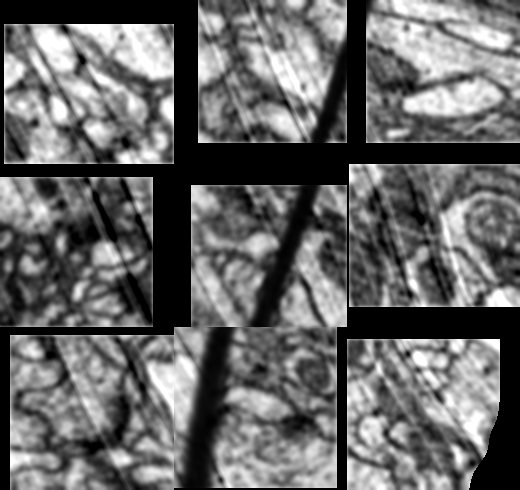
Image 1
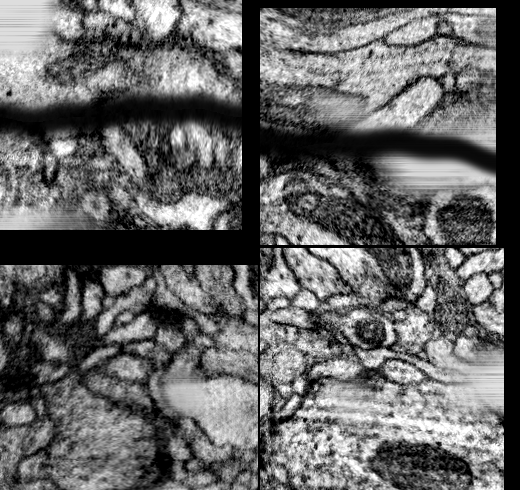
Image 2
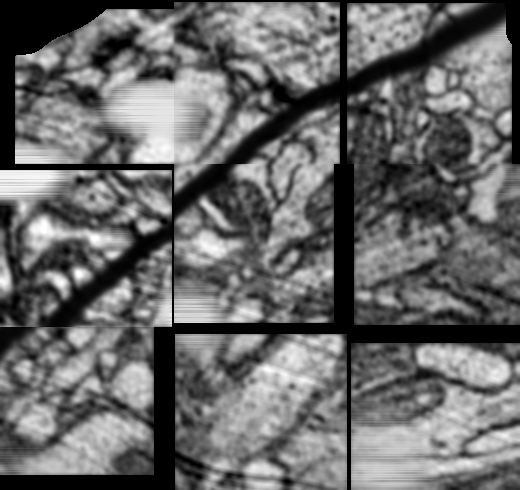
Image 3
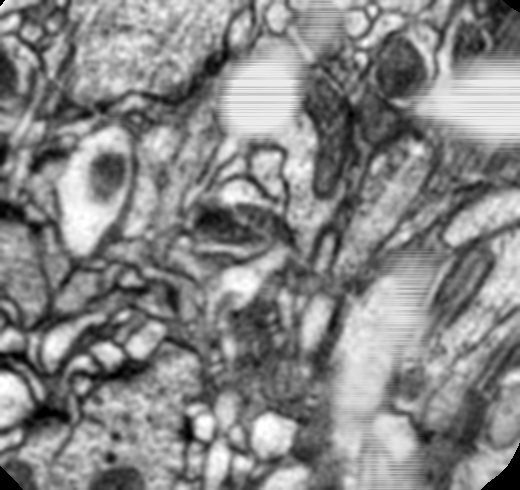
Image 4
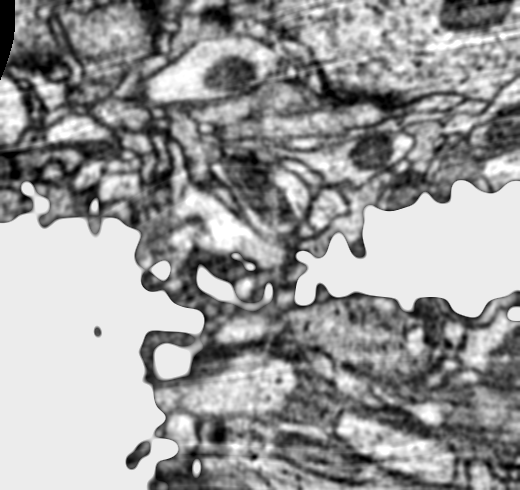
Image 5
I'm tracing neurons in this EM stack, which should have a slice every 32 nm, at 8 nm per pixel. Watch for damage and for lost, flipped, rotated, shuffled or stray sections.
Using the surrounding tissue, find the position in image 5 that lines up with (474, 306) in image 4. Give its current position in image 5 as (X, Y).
(295, 473)

